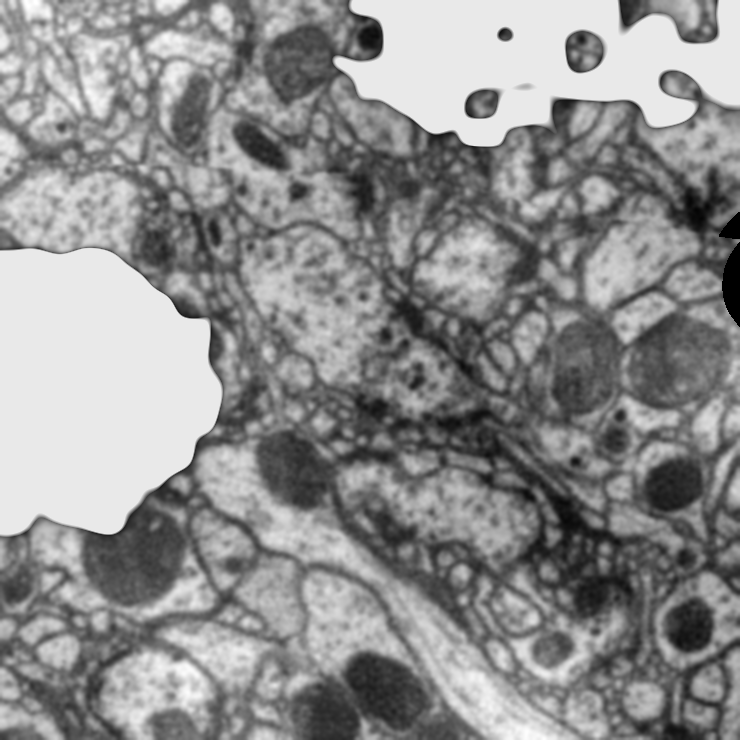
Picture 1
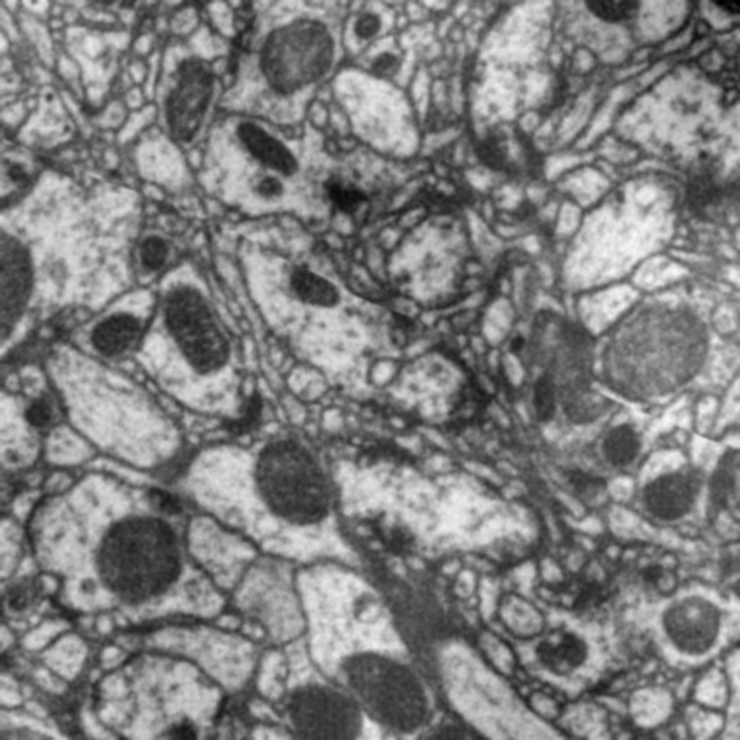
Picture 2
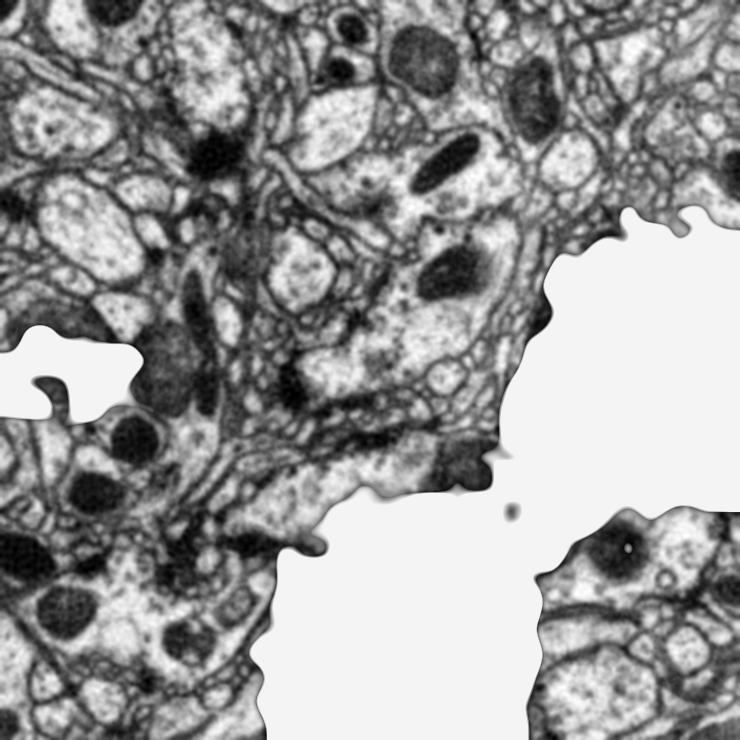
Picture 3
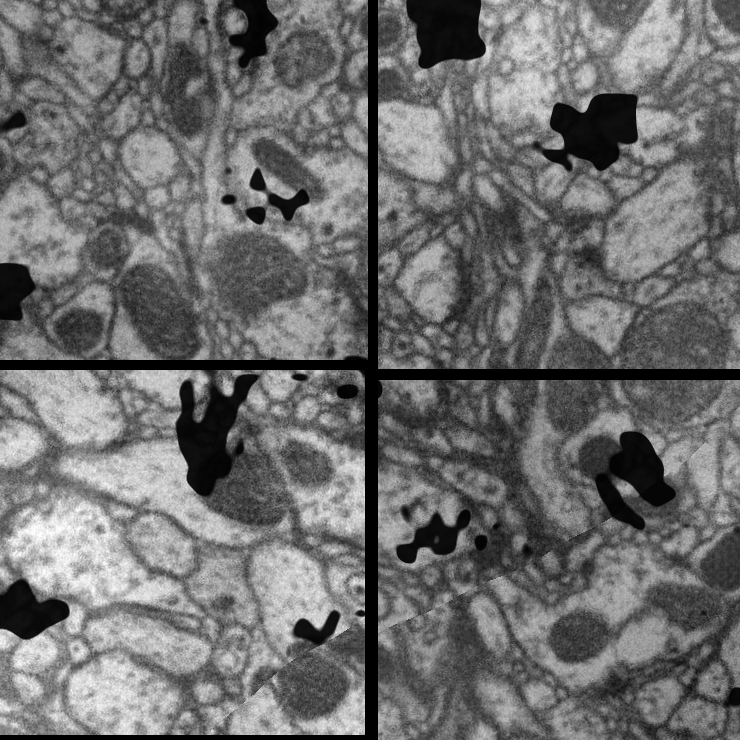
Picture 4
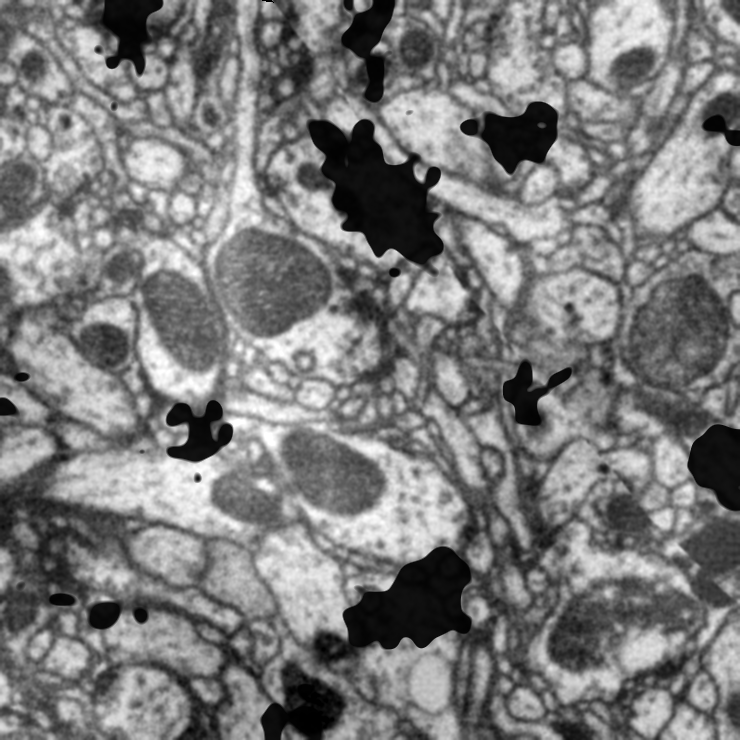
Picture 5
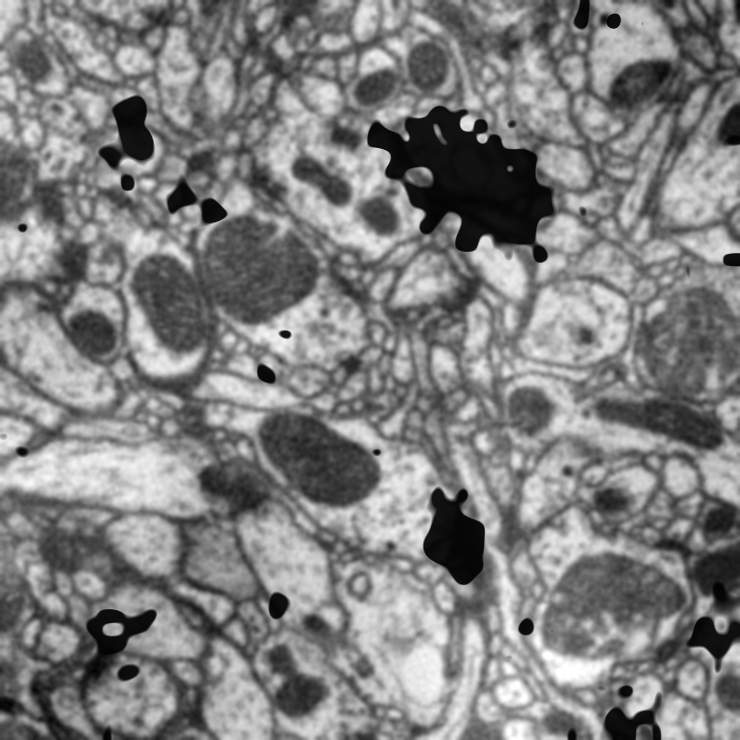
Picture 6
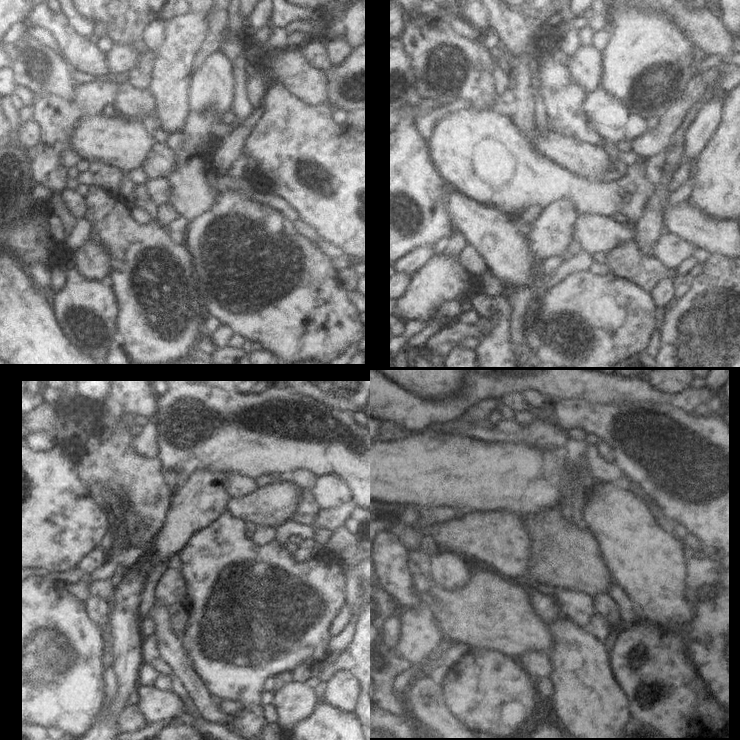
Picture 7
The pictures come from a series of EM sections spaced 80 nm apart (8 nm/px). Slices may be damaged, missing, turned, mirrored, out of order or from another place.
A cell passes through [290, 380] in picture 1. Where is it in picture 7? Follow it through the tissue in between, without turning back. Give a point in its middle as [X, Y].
[671, 378]

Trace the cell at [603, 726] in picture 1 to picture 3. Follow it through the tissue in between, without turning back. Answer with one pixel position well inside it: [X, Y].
[180, 716]

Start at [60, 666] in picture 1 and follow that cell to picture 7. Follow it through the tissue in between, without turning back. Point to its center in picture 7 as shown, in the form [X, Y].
[419, 637]

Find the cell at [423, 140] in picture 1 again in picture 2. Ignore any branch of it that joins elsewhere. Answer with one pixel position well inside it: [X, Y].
[420, 89]

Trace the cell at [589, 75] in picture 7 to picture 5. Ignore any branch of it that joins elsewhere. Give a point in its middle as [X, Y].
[570, 59]

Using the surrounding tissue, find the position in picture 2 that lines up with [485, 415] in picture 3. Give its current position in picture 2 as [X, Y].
[271, 422]

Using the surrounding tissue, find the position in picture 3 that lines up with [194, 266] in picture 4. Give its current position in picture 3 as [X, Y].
[530, 267]

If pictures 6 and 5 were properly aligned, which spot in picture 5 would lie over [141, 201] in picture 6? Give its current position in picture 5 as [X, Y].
[151, 213]

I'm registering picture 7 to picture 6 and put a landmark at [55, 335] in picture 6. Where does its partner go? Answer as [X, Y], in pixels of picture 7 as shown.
[49, 329]

